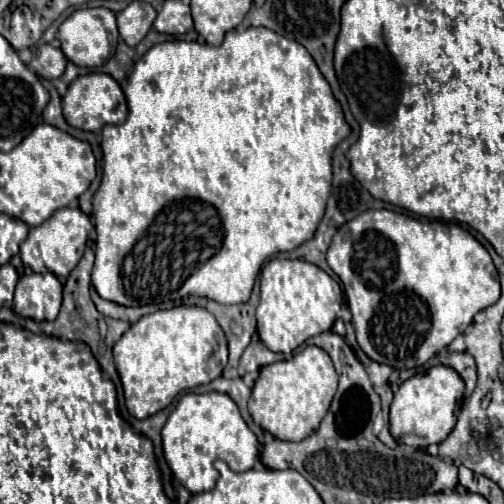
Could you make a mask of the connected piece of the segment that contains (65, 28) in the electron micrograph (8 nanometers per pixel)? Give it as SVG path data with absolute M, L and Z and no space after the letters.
M105 7L79 9L71 17L67 17L63 25L59 27L59 41L61 41L61 51L65 53L65 57L73 61L77 67L99 67L111 57L119 41L115 15Z

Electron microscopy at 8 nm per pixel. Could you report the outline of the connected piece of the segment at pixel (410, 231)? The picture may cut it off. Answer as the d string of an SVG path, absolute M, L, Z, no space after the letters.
M387 209L363 211L341 225L329 245L327 265L343 281L359 347L373 361L395 369L425 365L471 325L475 313L493 305L501 293L489 251L467 229L457 223L419 221Z

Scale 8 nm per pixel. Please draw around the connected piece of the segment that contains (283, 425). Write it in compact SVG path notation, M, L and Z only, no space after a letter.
M315 345L305 347L287 361L265 365L259 375L261 377L255 381L253 395L249 399L249 413L259 427L283 441L301 441L315 431L337 391L333 361Z

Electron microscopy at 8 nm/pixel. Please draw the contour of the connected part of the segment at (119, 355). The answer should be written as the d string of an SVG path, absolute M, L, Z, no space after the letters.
M173 307L141 317L113 347L113 359L123 383L125 405L137 419L165 409L181 391L211 383L228 363L228 342L203 307Z

